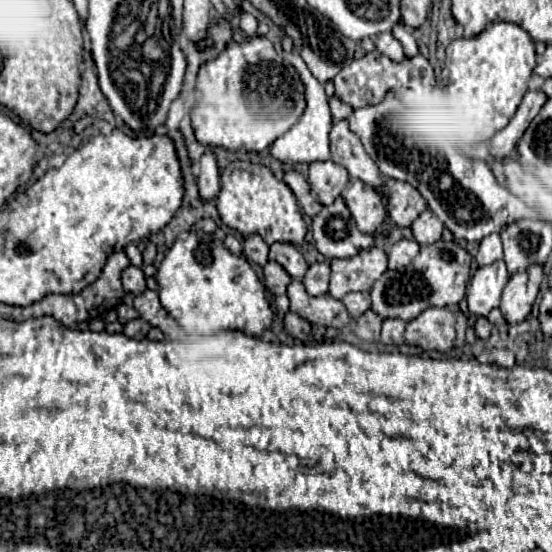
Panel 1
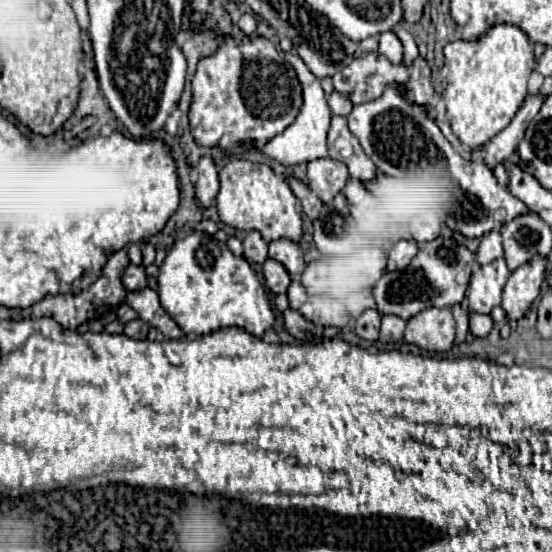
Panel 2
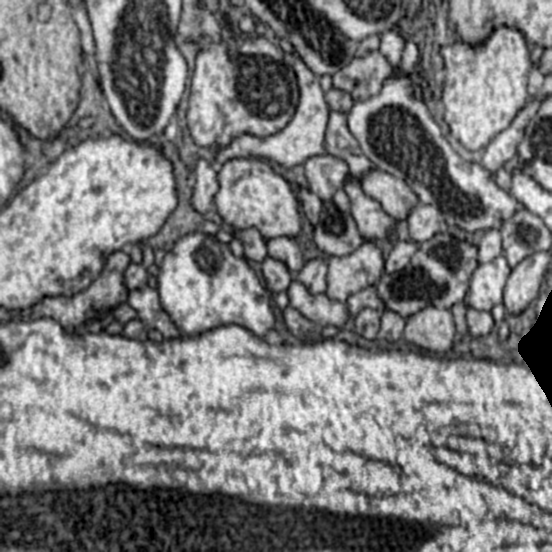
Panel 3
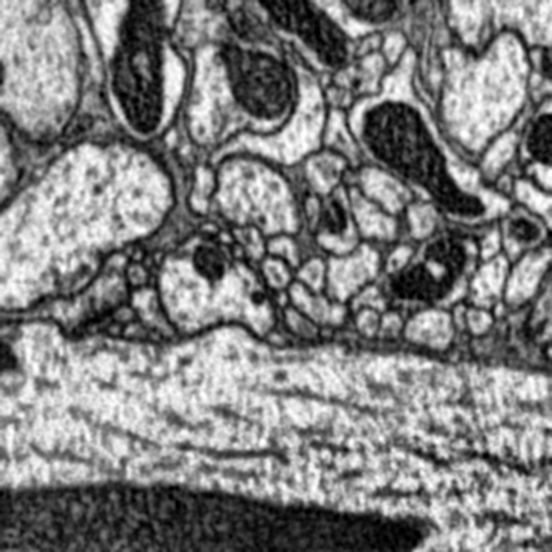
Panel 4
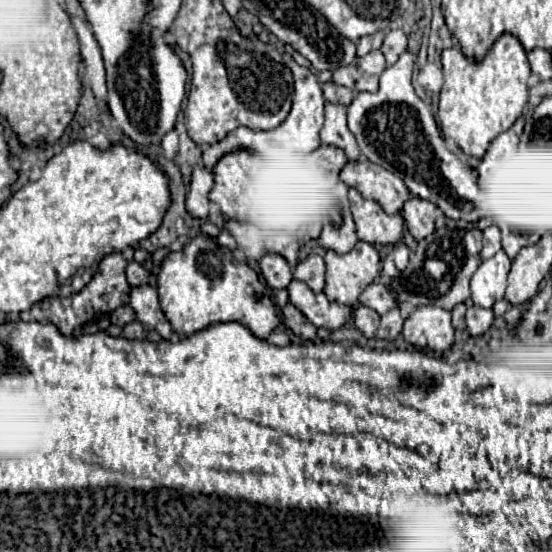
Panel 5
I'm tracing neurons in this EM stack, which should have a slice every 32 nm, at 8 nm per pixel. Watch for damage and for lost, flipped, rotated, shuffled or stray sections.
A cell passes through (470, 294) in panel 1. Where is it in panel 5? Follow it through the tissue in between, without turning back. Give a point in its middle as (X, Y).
(489, 284)

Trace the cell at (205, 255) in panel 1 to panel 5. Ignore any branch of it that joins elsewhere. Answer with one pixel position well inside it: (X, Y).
(203, 285)

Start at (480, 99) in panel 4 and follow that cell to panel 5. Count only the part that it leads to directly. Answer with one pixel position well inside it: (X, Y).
(480, 101)

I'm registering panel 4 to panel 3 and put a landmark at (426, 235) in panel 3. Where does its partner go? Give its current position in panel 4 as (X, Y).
(426, 235)

